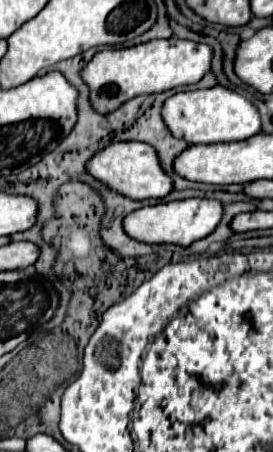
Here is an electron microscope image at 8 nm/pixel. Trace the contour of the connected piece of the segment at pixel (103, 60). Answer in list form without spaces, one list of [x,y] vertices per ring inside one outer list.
[[[173,36],[167,40],[151,40],[131,48],[101,50],[83,68],[81,76],[91,90],[89,98],[93,102],[93,108],[101,114],[107,114],[135,96],[197,84],[211,70],[211,60],[213,48],[209,44],[197,44],[193,40],[181,40]]]

